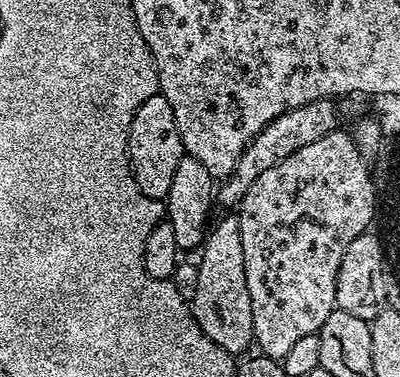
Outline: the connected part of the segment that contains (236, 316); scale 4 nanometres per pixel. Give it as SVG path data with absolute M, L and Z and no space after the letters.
M239 217L224 218L217 226L215 223L209 229L199 254L200 267L196 270L192 298L190 294L194 320L204 335L218 344L218 348L233 356L243 355L243 350L254 342L254 312L250 304L250 288L246 288L246 256L242 256Z

